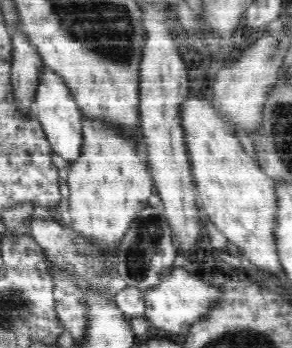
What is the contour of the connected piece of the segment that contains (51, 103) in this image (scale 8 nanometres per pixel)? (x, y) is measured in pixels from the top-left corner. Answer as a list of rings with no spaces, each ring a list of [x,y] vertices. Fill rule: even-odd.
[[[47,67],[42,70],[42,75],[39,77],[39,86],[35,93],[34,104],[31,106],[31,114],[34,114],[40,122],[52,151],[57,156],[65,158],[70,166],[82,151],[83,116],[63,78]]]

